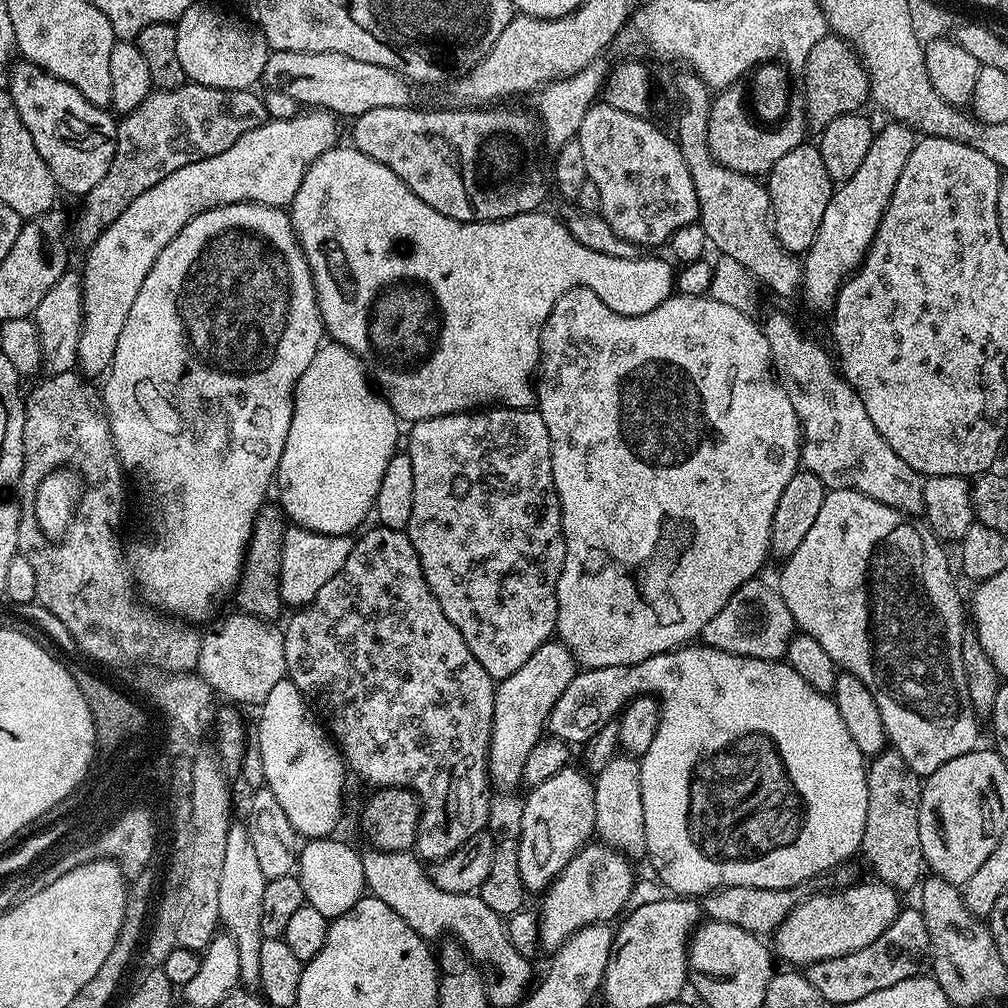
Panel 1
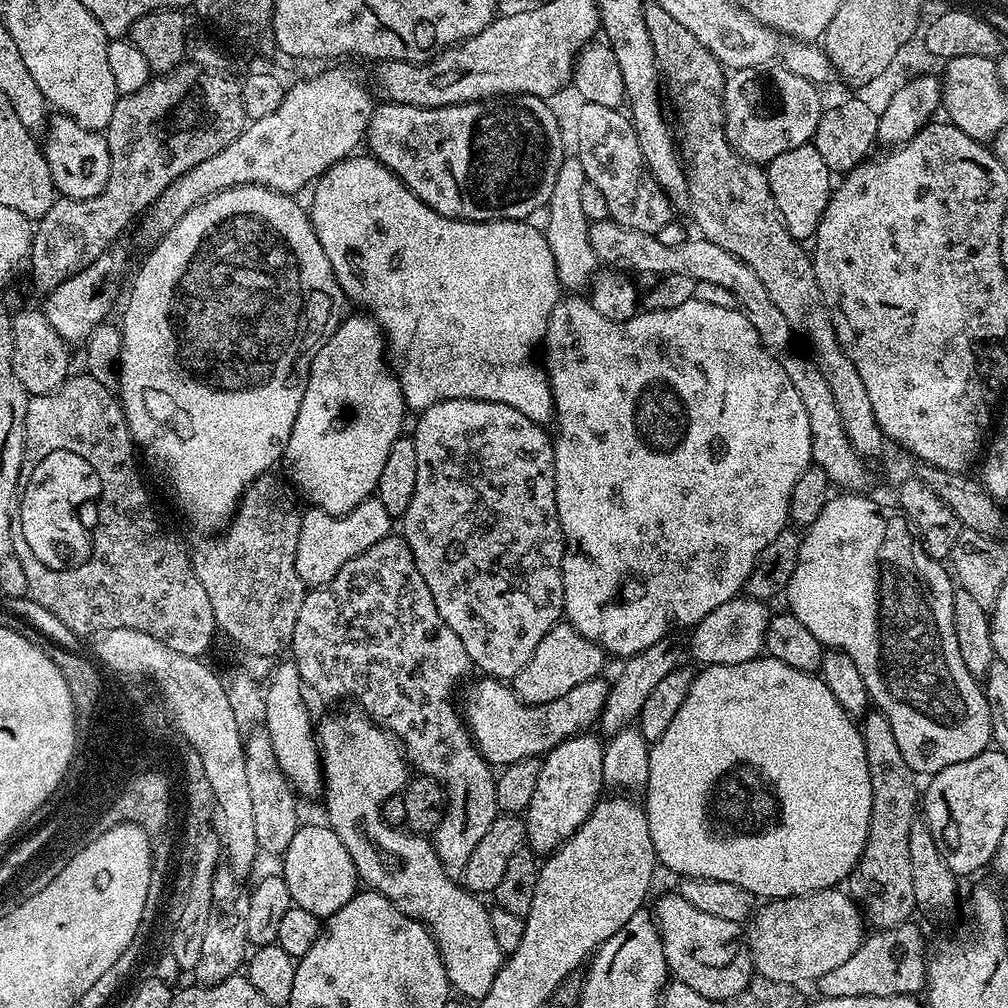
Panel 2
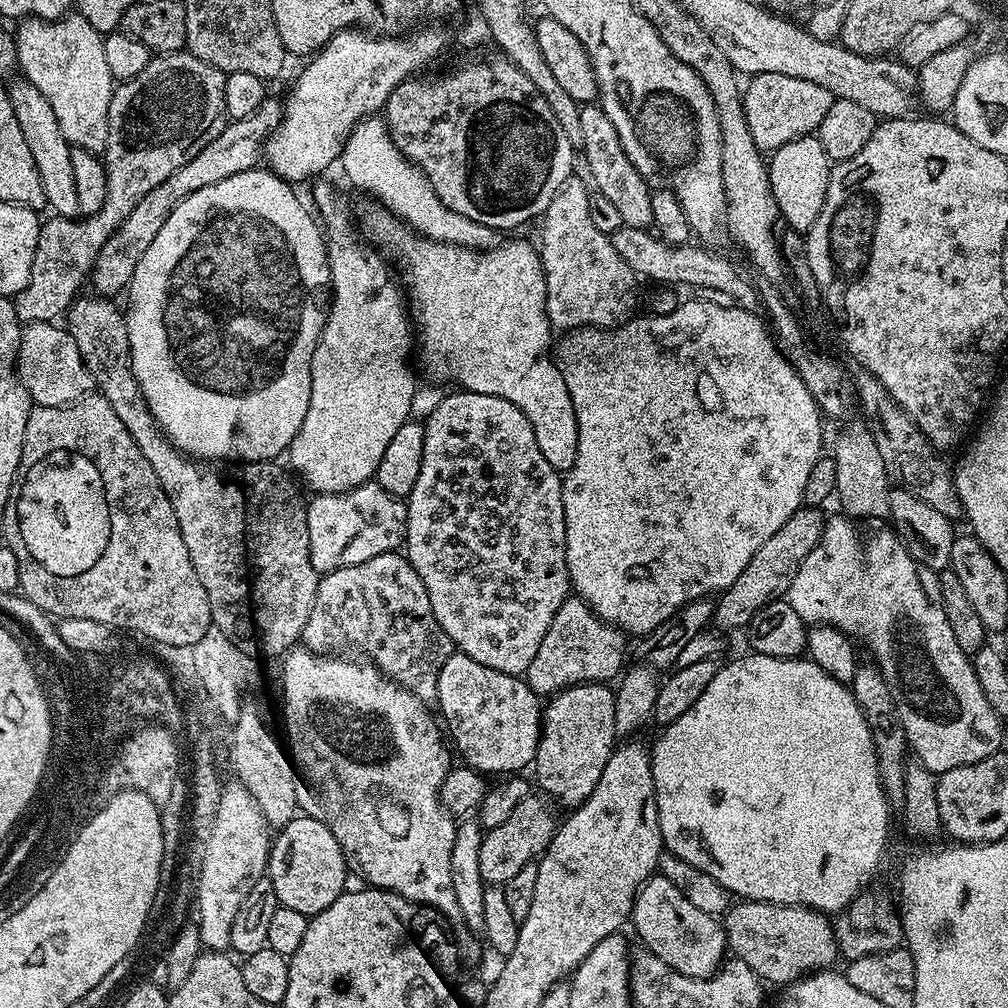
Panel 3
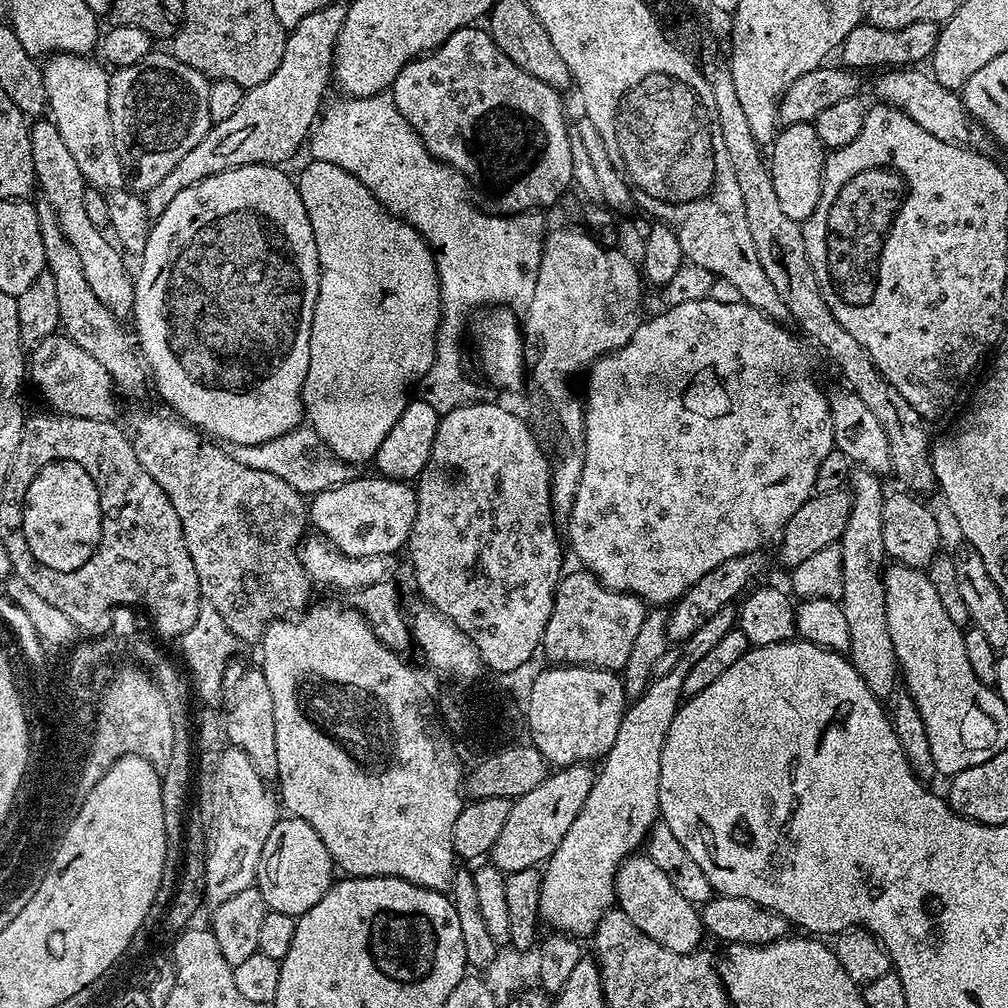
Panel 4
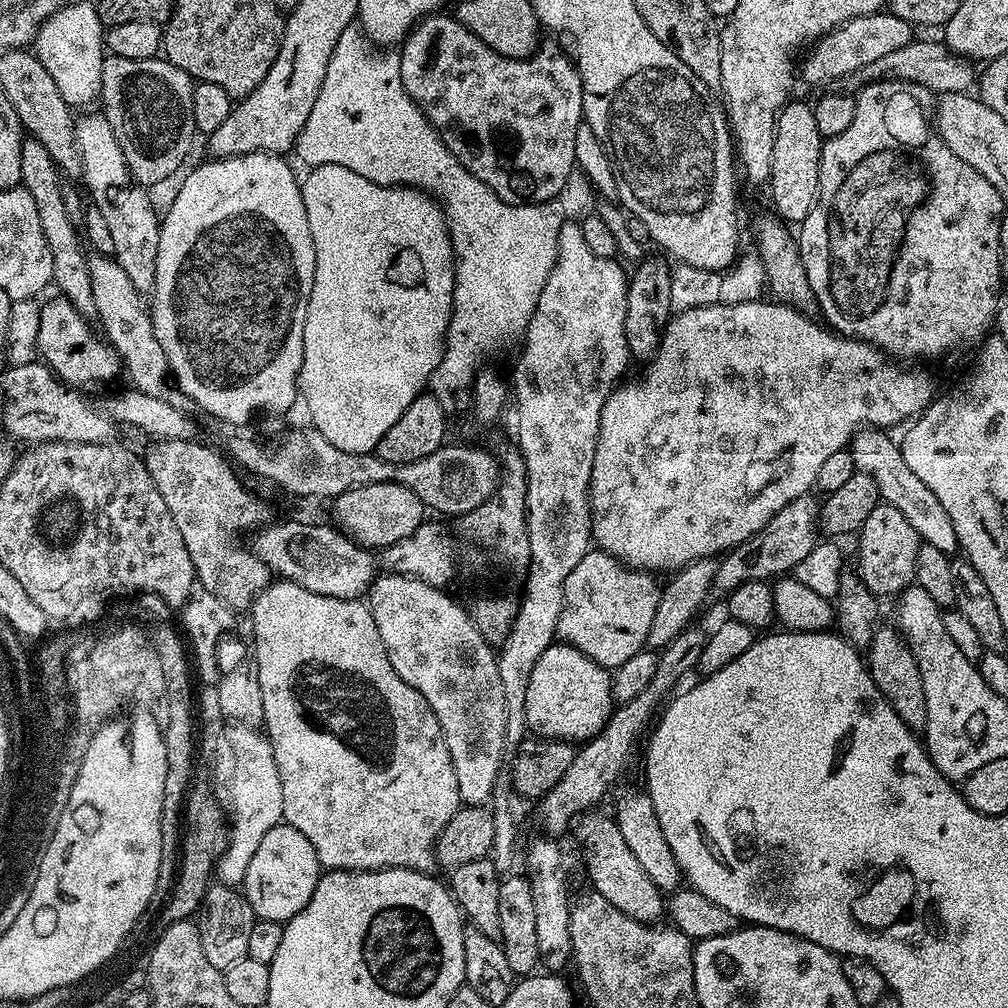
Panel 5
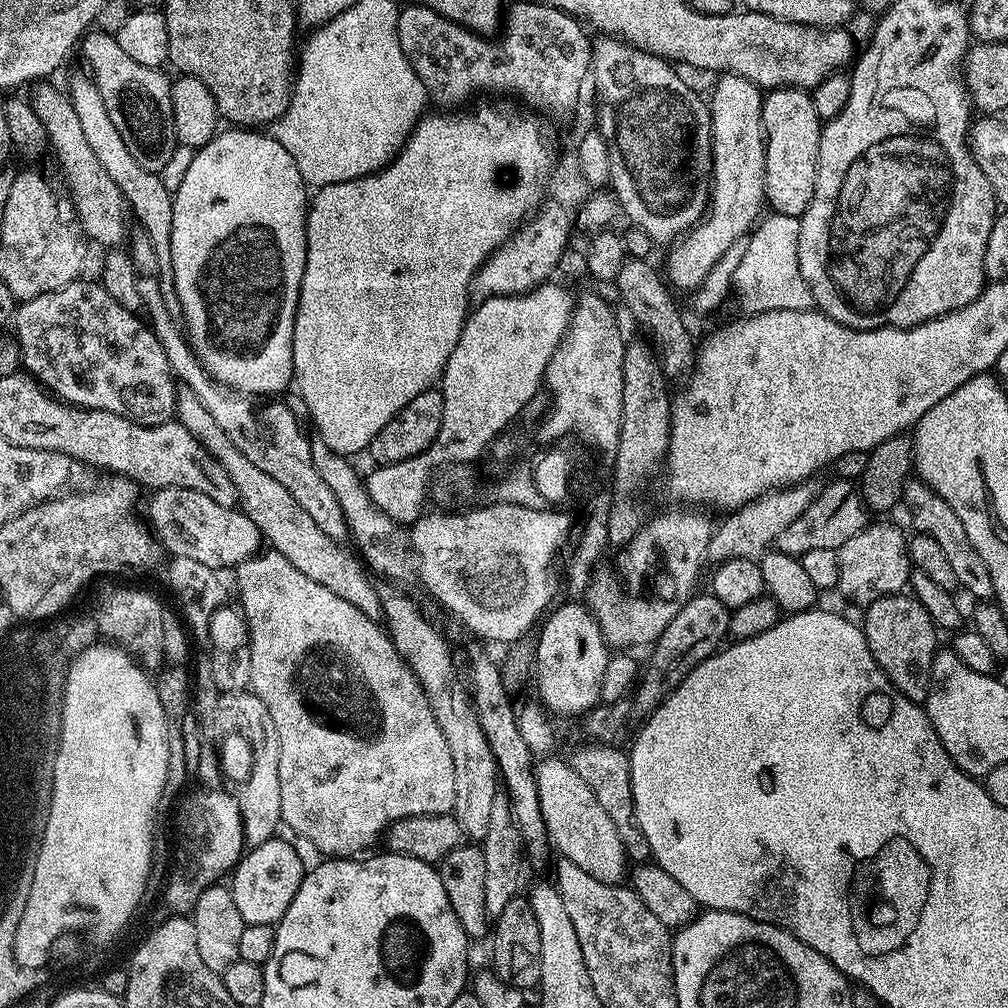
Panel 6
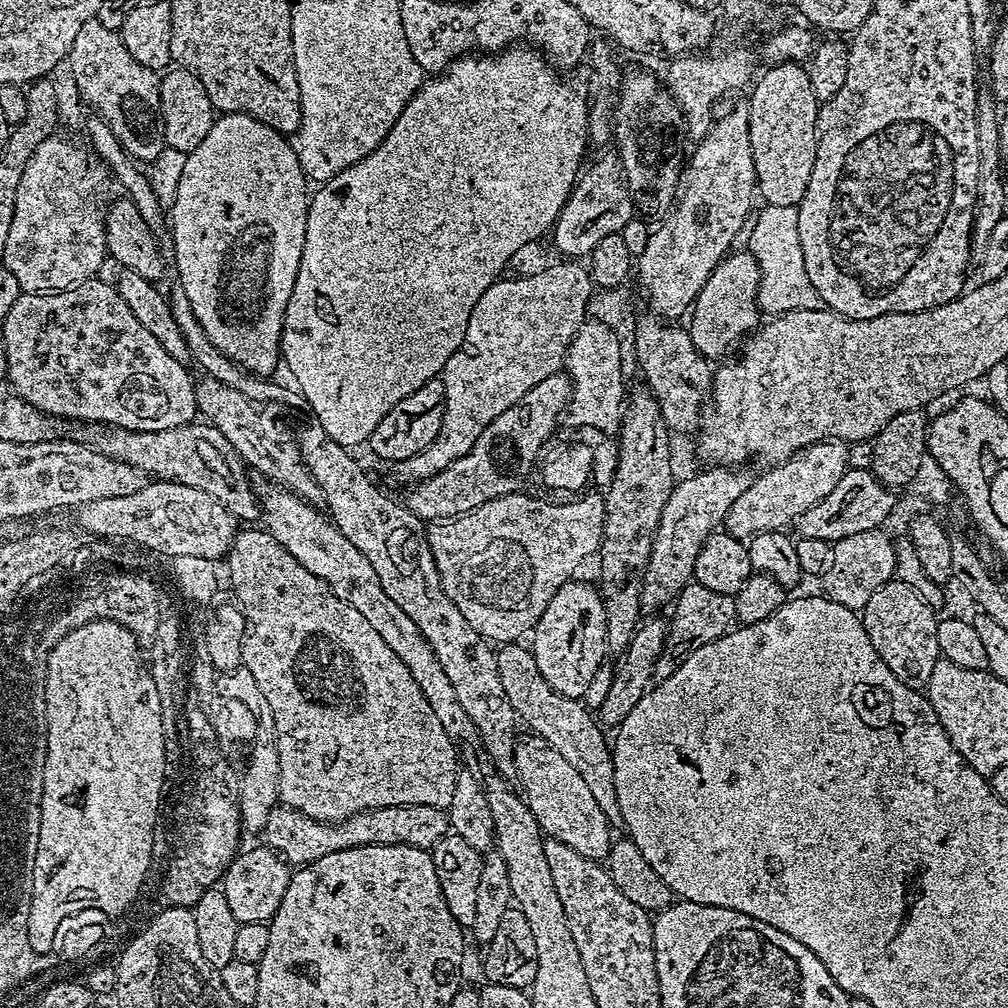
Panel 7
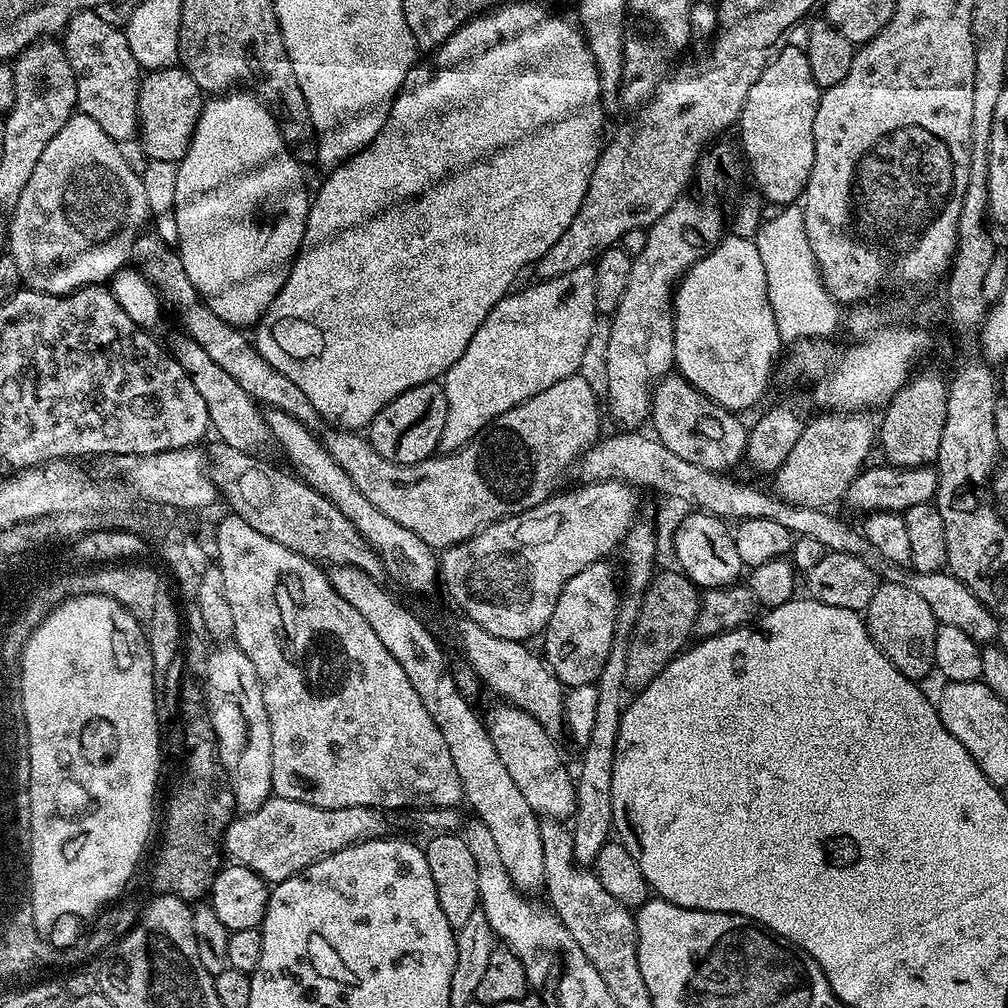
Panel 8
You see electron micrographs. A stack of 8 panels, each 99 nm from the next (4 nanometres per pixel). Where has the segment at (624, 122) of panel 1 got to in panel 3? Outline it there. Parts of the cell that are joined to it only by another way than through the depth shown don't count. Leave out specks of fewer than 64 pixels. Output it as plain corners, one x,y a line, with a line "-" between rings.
585,103
580,109
582,118
582,159
588,163
588,172
592,175
591,183
595,191
606,194
606,198
618,210
625,228
648,228
652,223
650,198
652,188
640,177
638,169
632,165
630,157
624,153
624,144
620,141
620,132
612,125
612,120
597,105

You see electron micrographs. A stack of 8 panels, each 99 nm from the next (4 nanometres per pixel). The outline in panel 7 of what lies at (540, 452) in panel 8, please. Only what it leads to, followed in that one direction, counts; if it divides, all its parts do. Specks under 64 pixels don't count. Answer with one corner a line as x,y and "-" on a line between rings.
563,371
538,382
538,386
534,386
534,390
510,406
510,410
498,414
498,418
494,418
494,422
482,430
478,442
474,442
472,449
458,458
458,462
415,485
409,491
412,492
408,496
409,510
420,520
447,522
457,516
468,515
491,500
517,495
523,489
520,487
527,482
532,467
537,467
541,459
540,451
551,438
560,415
563,412
565,415
571,399
572,381

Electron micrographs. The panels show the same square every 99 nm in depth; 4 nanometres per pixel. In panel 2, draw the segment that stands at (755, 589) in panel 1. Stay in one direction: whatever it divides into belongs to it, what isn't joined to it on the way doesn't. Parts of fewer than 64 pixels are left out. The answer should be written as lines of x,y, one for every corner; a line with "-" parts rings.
739,596
724,602
716,610
693,625
690,638
690,654
699,665
737,665
757,659
763,653
764,636
772,617
769,605
749,596

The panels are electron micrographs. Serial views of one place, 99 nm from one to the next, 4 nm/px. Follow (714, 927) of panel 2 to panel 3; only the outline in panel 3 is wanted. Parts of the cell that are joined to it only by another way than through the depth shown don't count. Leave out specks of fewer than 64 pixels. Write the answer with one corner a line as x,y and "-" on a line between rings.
657,874
641,886
636,893
630,924
636,927
643,947
662,958
666,966
678,970
678,974
704,980
707,976
715,976
725,963
724,952
729,951
729,945
723,923
693,906
670,878

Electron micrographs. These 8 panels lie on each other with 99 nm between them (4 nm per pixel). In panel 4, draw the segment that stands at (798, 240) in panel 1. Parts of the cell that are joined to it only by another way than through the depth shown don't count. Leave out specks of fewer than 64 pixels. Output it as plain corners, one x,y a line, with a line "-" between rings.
815,123
785,124
776,133
770,145
770,171
774,182
774,195
788,217
798,221
809,220
818,206
824,181
824,158
826,149
820,143

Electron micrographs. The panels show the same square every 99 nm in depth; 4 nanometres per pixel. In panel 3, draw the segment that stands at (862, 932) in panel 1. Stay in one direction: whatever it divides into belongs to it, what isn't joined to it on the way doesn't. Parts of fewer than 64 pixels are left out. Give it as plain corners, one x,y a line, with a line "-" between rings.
740,900
733,903
723,918
724,932
727,934
729,949
760,978
767,983
786,986
801,976
814,971
824,970
838,958
839,948
836,945
835,929
830,926
829,917
816,909
802,907
795,904
762,903
757,900

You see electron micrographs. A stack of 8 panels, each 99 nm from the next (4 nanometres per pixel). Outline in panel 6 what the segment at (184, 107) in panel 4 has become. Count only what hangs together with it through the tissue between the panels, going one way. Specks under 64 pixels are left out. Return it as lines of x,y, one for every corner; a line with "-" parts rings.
92,30
83,37
83,42
84,56
92,63
91,79
96,81
106,114
110,114
110,122
114,122
122,142
126,142
126,150
130,150
138,166
160,174
174,149
172,80
164,77
161,69
138,66
134,58
122,54
122,46
118,46
113,33

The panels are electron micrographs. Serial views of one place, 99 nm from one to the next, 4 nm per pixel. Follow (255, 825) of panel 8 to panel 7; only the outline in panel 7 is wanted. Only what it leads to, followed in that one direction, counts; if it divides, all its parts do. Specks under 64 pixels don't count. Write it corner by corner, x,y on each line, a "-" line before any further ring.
407,804
399,808
372,808
351,816
348,820
339,820
335,824
324,824
314,820
293,808
277,806
270,814
262,833
263,843
271,848
281,860
292,866
312,864
326,854
338,850
361,848
367,844
374,846
414,846
431,850
434,845
449,835
448,814
445,809
434,806
414,806

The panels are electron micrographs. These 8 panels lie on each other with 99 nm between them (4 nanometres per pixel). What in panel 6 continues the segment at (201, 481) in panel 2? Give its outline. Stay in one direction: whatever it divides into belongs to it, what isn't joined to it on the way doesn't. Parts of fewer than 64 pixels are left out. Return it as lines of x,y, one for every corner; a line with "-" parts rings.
228,130
232,132
221,131
213,136
209,144
197,151
196,157
190,165
186,176
182,179
182,184
178,186
172,197
172,233
170,234
170,254
172,255
172,285
176,291
176,303
178,305
178,316
182,321
183,331
186,333
186,343
192,350
192,355
196,357
201,369
215,383
231,390
237,394
255,394
260,398
268,398
273,394
280,394
284,387
293,383
292,374
292,343
294,342
294,322
296,321
296,311
298,310
298,298
300,297
300,287
302,286
302,274
306,270
306,246
308,245
308,209
310,207
310,192
304,183
302,174
298,174
298,166
294,166
294,158
282,150
282,146
277,142
276,137
271,134
265,134
260,130

